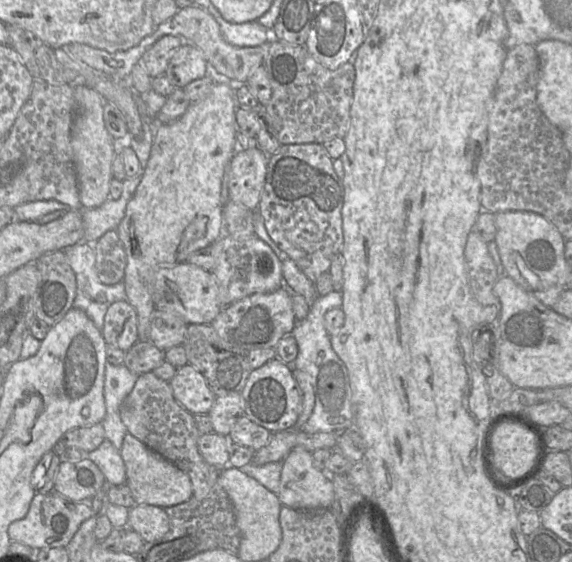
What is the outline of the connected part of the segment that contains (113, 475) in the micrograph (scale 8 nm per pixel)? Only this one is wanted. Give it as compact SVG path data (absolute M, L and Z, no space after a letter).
M105 438L101 445L89 452L87 458L93 461L111 486L126 483L126 467L120 450Z

